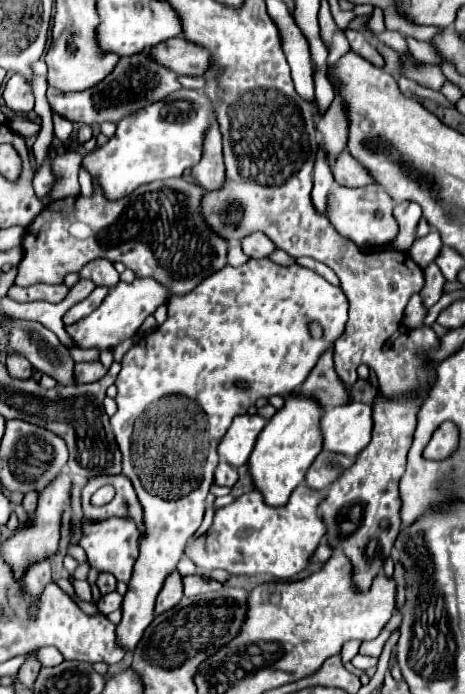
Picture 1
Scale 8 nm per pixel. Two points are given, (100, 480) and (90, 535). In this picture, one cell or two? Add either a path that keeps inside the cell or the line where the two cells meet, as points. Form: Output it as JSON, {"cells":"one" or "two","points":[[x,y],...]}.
{"cells":"two","points":[[84,516],[88,520],[108,519],[112,516],[117,516],[120,518],[131,518],[132,522],[135,522],[136,526],[141,530]]}

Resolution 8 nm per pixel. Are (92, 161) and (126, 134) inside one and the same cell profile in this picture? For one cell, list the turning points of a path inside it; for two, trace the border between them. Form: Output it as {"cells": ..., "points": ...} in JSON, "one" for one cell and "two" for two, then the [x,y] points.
{"cells":"one","points":[[117,160]]}

